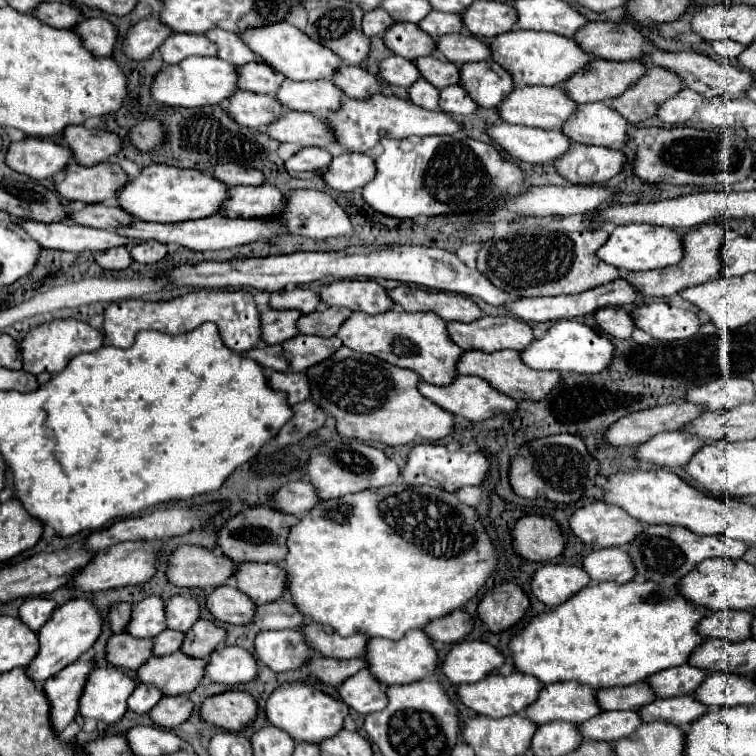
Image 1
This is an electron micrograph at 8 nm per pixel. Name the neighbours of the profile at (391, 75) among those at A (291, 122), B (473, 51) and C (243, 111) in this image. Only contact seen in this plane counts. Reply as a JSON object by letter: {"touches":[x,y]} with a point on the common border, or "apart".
{"A":"apart","B":"apart","C":"apart"}

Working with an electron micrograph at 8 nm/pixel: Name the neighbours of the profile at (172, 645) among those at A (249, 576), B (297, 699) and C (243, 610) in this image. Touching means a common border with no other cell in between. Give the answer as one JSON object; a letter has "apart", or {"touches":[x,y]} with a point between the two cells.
{"A":"apart","B":"apart","C":"apart"}

